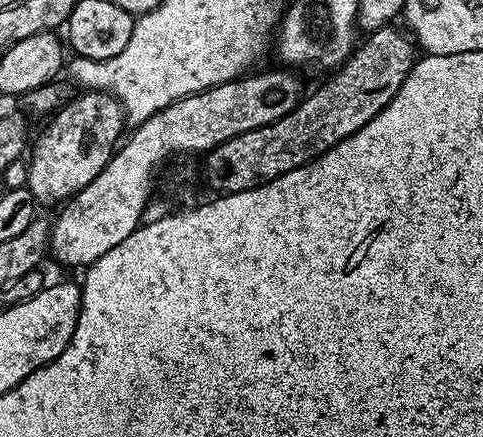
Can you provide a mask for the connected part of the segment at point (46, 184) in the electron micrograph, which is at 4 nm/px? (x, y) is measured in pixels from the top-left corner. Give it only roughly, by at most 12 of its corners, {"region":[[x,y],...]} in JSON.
{"region":[[82,91],[28,153],[35,202],[65,202],[110,161],[122,104]]}

